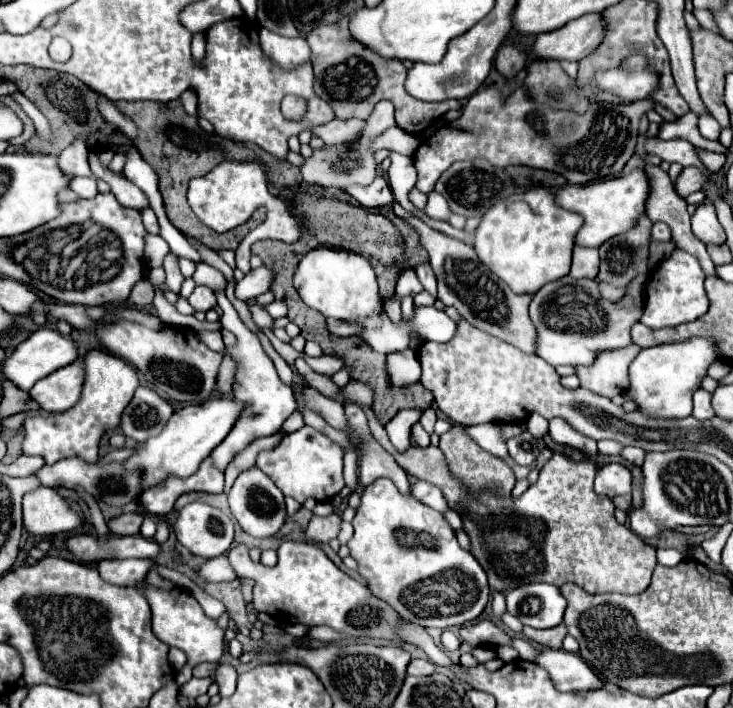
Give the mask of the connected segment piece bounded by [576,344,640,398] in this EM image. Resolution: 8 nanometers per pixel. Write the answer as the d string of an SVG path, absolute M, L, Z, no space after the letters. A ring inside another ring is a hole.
M636 344L624 350L606 350L594 360L592 366L578 366L576 376L580 378L580 386L606 398L626 392L628 364L638 352L640 348Z

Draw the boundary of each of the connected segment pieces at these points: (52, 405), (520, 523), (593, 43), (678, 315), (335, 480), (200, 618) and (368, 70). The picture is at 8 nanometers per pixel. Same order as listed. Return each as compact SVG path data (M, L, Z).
M76 360L74 364L68 364L50 376L38 380L30 390L30 398L40 404L46 412L62 412L72 408L82 390L82 360Z
M364 408L364 412L368 416L370 432L378 440L378 444L386 452L390 452L410 476L438 486L448 506L460 514L464 522L464 532L470 538L470 552L488 574L490 592L508 592L508 590L514 590L514 586L524 586L526 582L548 582L554 586L574 582L576 586L582 586L590 594L606 594L606 592L640 594L642 590L648 588L652 570L656 566L656 548L646 544L628 526L616 522L614 504L610 502L610 498L594 494L592 484L594 484L596 468L590 460L572 462L562 454L554 454L540 470L538 480L530 484L530 488L520 498L500 496L494 490L480 490L474 496L462 482L458 482L458 478L454 478L440 448L436 446L420 448L414 444L408 448L406 454L398 454L396 448L390 444L386 430L380 426L376 416L372 414L372 408Z
M586 14L554 32L540 34L534 40L532 54L534 58L578 62L602 42L602 36L604 36L604 24L598 18L598 14Z
M674 250L662 266L658 266L650 274L650 282L646 286L646 304L644 304L644 314L640 322L648 328L672 328L684 322L692 322L698 316L702 316L708 310L708 296L704 292L704 278L702 266L698 266L698 258L692 254L686 254L684 250Z
M304 426L298 432L286 434L282 442L268 452L260 452L256 466L264 470L268 478L284 492L284 496L296 498L300 504L306 498L316 498L318 502L328 502L344 486L342 478L342 448L330 440L326 434Z
M144 588L146 598L150 600L150 610L152 610L152 632L158 636L164 644L180 648L186 652L188 664L184 669L178 671L175 680L179 686L185 684L192 678L192 669L200 662L218 662L218 658L224 654L224 630L216 626L216 620L208 618L196 598L186 590L186 588L172 588L172 590L162 590L162 588Z
M342 18L336 24L316 26L306 36L312 48L312 66L314 66L314 92L330 102L336 118L360 118L366 120L372 114L372 108L380 100L390 100L396 108L396 124L410 132L418 134L426 130L432 122L442 118L448 110L458 110L462 104L458 100L444 102L422 102L412 98L404 90L406 68L400 60L384 60L362 44L354 42L348 32L348 18Z

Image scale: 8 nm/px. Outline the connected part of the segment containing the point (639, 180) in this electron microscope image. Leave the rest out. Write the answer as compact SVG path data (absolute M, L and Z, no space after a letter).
M634 170L628 176L606 180L606 182L596 182L596 184L566 184L556 190L558 206L566 210L574 210L576 214L582 214L584 224L582 230L578 230L574 244L584 246L584 248L598 248L606 240L610 240L616 234L622 234L624 230L632 228L636 218L644 216L644 202L648 196L648 180L642 170Z

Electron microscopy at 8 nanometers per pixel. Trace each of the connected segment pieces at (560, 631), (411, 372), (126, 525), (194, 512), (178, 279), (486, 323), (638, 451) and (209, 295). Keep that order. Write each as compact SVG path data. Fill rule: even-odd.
M558 624L556 628L548 628L548 630L536 630L536 628L524 626L522 632L530 642L536 642L546 648L562 648L562 640L566 636L566 626Z
M404 350L386 356L386 372L394 386L410 386L420 380L420 362L416 352Z
M120 514L108 522L108 528L114 536L134 536L140 532L144 516L142 514Z
M192 502L178 510L172 528L182 546L206 560L226 554L234 540L230 518L202 502Z
M168 254L168 256L164 258L164 270L166 270L166 280L164 280L164 284L158 286L158 290L160 290L160 292L170 290L170 292L176 292L176 294L178 294L184 276L182 276L180 270L178 270L176 256L174 256L174 254Z
M414 216L404 218L404 222L416 228L420 236L420 244L430 256L434 274L438 278L438 300L444 302L446 306L454 306L460 312L460 316L466 318L478 330L484 330L486 334L502 342L510 342L512 346L518 346L518 350L522 350L524 354L536 354L538 334L528 318L530 296L514 294L496 274L492 274L484 264L478 262L474 248L464 240L436 232Z
M626 446L624 450L622 450L622 458L626 460L626 462L630 462L630 464L634 464L634 466L640 466L642 462L644 462L644 454L646 454L646 450L642 450L642 448L634 448L634 446Z
M196 286L194 292L190 294L188 302L190 302L190 306L192 306L194 310L202 310L202 312L208 312L210 308L216 306L214 292L212 292L208 286Z

